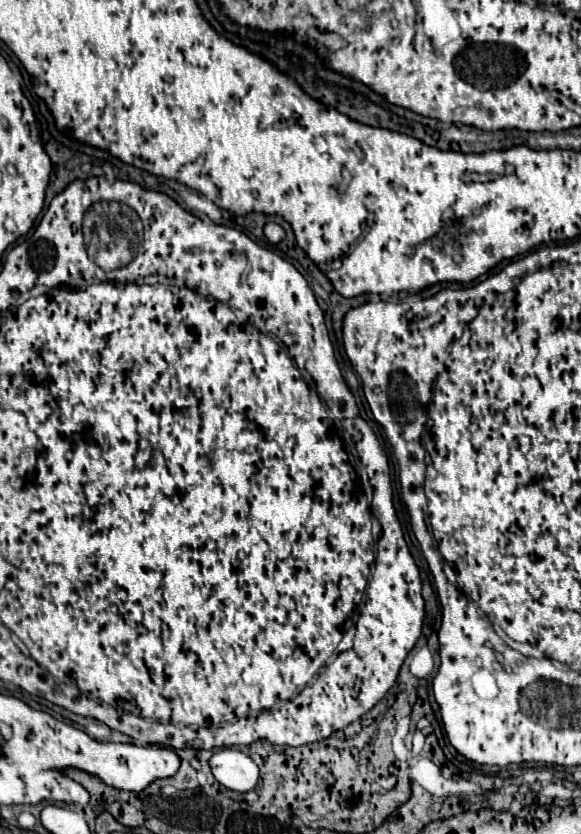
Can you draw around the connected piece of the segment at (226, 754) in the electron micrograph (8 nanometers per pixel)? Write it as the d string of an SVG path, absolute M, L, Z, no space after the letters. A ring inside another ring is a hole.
M223 748L217 750L211 760L211 770L219 784L223 784L229 790L235 792L249 792L257 786L259 780L259 768L257 764L241 750L235 748Z

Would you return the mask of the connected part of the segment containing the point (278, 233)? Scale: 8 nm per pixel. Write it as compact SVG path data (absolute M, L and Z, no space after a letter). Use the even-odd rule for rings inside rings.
M269 222L269 224L265 226L265 236L267 236L267 240L269 240L271 244L277 244L277 242L281 242L281 240L283 240L285 232L283 232L283 228L281 228L279 224Z

